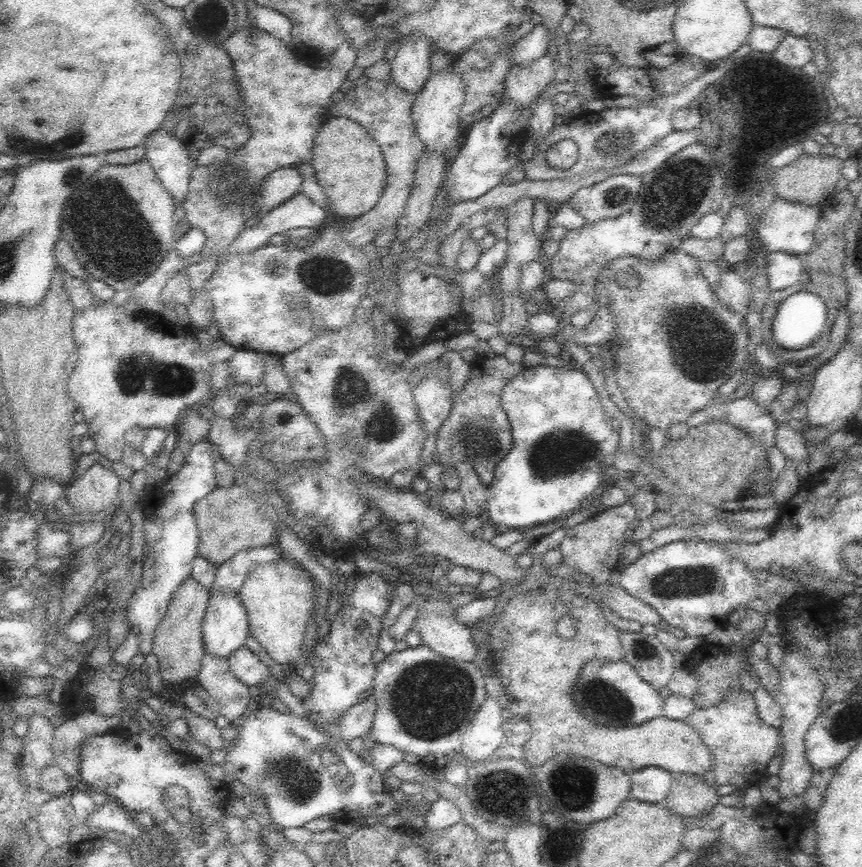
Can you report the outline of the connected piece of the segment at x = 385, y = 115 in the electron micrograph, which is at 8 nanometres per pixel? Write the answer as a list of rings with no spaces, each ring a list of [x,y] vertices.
[[[392,78],[378,81],[369,79],[365,84],[353,86],[336,98],[329,112],[332,116],[346,117],[362,125],[380,145],[386,163],[386,186],[378,202],[366,214],[355,217],[341,230],[341,237],[346,244],[361,248],[371,244],[386,227],[396,227],[398,219],[403,216],[404,209],[411,193],[416,174],[417,162],[425,150],[424,144],[416,134],[412,118],[412,103],[415,94],[402,90]]]

